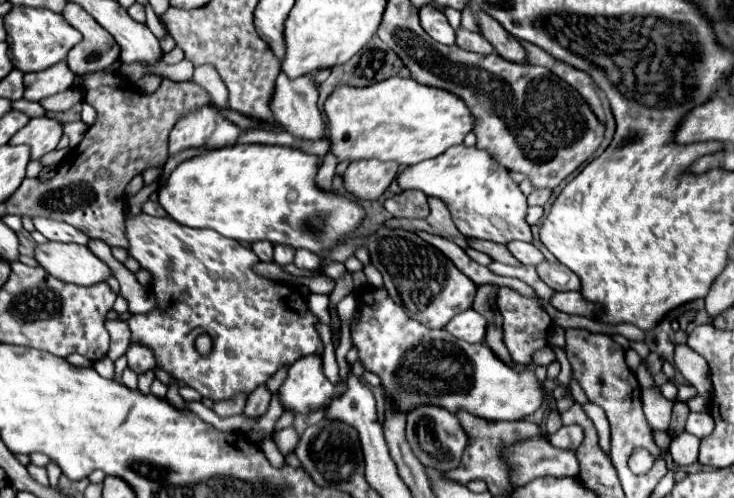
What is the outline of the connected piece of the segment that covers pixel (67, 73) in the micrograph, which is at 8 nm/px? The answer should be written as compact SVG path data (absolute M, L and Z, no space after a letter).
M64 61L38 71L24 75L24 99L28 101L42 101L50 95L70 89L74 83L74 73L68 69Z

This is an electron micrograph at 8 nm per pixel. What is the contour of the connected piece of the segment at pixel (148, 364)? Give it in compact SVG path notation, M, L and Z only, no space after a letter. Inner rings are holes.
M132 343L128 347L128 367L136 369L136 373L142 373L142 371L148 371L148 369L154 369L156 367L156 359L154 359L154 353L148 345L140 345L140 343Z

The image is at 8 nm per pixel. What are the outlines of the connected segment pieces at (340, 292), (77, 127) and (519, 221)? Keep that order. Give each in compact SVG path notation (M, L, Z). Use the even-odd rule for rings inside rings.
M346 272L344 277L335 280L334 290L329 295L329 309L332 323L337 333L340 333L341 322L336 312L336 303L339 303L346 295L354 290L352 273Z
M79 120L71 123L62 123L64 134L69 138L69 147L74 149L84 138L84 123Z
M450 147L442 155L402 171L398 175L398 183L402 189L420 189L426 195L440 197L448 205L454 225L466 237L504 245L514 239L532 243L532 227L526 223L526 197L512 181L508 169L496 165L496 161L492 161L488 153L476 147Z

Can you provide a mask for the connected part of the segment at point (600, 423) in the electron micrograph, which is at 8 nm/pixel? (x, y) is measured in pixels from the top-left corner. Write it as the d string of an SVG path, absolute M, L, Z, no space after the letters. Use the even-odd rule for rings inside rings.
M586 403L586 405L582 405L582 407L584 407L586 415L588 415L588 417L594 421L594 425L596 425L600 449L608 455L608 453L610 453L610 425L608 425L606 413L604 413L600 407L596 407L594 403Z

